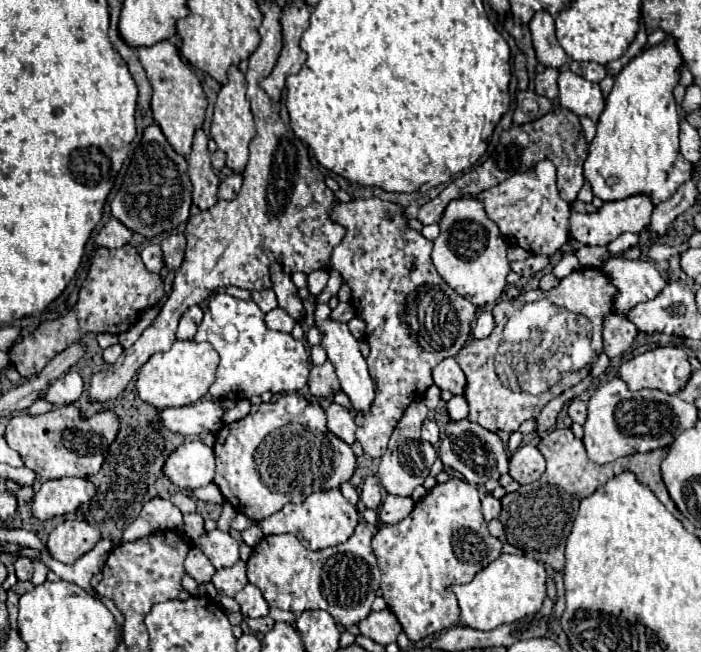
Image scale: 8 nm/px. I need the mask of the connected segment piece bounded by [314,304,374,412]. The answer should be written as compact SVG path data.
M318 304L316 306L314 320L316 320L318 330L322 332L322 348L326 350L328 360L336 368L342 392L352 400L354 412L366 412L368 406L372 404L372 398L374 398L374 382L372 382L372 378L368 374L366 360L364 360L364 356L358 350L358 340L350 334L350 330L348 330L348 326L344 322L338 322L338 320L332 318L332 310L330 310L328 304Z

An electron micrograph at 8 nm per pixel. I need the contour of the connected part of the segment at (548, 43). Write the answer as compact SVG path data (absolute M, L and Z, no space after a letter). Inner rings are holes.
M546 10L536 12L534 18L530 20L530 32L532 32L532 42L538 62L542 62L546 68L556 68L556 70L566 64L568 56L564 54L562 46L556 40L554 18L550 12Z

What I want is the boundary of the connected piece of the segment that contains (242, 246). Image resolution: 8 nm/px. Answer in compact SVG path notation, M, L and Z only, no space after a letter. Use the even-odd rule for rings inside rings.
M272 6L262 20L260 26L260 44L258 48L252 52L250 56L250 66L246 72L246 82L248 82L248 100L252 104L252 114L254 114L254 122L256 122L256 138L250 142L250 162L246 166L246 170L242 172L244 176L244 184L238 192L238 198L234 198L232 202L226 200L218 200L212 208L192 216L186 224L186 254L184 254L184 262L182 266L176 270L176 278L174 278L174 288L172 294L168 296L168 300L164 302L164 308L160 312L160 316L154 320L154 324L150 328L144 330L144 334L122 352L122 356L116 360L116 364L112 364L108 370L102 370L98 374L92 376L90 380L90 400L92 402L108 402L108 400L116 400L128 386L128 382L134 378L136 370L146 364L146 360L156 354L156 352L166 352L172 348L174 340L176 340L176 328L178 328L178 318L184 314L184 310L188 310L194 304L200 304L204 298L208 298L216 288L220 286L238 286L238 288L246 288L246 290L262 290L262 288L270 288L270 262L280 262L284 264L284 272L292 274L292 272L314 272L320 268L326 268L326 262L330 258L330 252L334 246L340 244L340 240L344 238L344 228L336 226L334 222L330 222L328 212L334 204L332 198L332 190L324 184L324 176L320 174L318 168L312 166L310 156L308 156L308 148L294 136L294 132L290 132L284 122L280 120L278 114L272 112L272 102L270 96L262 90L260 82L272 72L276 58L282 50L282 30L280 30L280 8Z

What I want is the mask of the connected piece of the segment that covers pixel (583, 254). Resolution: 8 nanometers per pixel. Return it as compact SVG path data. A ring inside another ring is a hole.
M582 246L576 254L578 254L578 260L582 266L600 268L602 258L608 254L608 250L606 250L606 246Z

